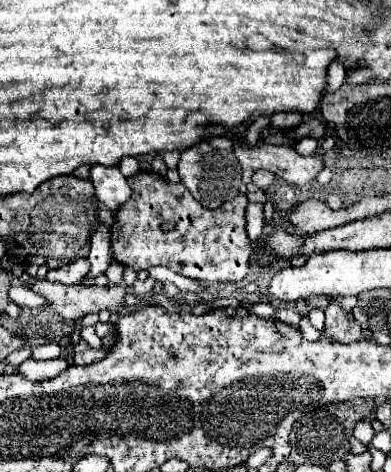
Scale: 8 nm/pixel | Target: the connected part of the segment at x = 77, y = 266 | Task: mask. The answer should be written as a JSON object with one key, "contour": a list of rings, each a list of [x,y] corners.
{"contour":[[[76,259],[76,261],[70,261],[68,265],[62,265],[58,269],[50,269],[46,279],[48,281],[58,281],[58,283],[80,283],[86,273],[88,273],[90,265],[88,265],[88,259]]]}

